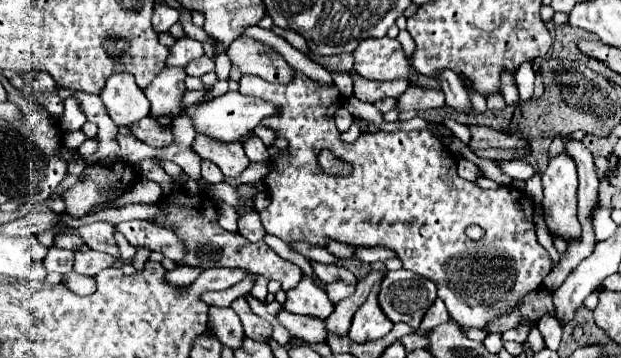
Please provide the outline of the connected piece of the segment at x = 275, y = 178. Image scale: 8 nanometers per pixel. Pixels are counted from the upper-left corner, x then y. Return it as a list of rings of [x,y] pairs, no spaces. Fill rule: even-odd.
[[[293,70],[293,80],[291,80],[289,84],[271,84],[271,82],[263,80],[261,76],[251,76],[251,74],[247,74],[247,76],[243,76],[243,78],[239,80],[239,92],[241,92],[241,94],[247,94],[247,96],[261,98],[261,100],[265,100],[265,102],[271,102],[279,112],[273,114],[273,116],[263,118],[261,124],[267,126],[267,128],[271,128],[271,130],[275,130],[275,134],[277,134],[279,138],[285,138],[285,140],[289,142],[289,146],[287,146],[285,150],[281,150],[275,158],[269,160],[269,162],[271,162],[271,170],[269,170],[269,174],[263,178],[263,186],[265,186],[267,196],[269,196],[269,206],[267,206],[265,210],[261,210],[259,216],[261,216],[261,222],[263,222],[267,234],[273,234],[273,236],[281,238],[283,242],[289,242],[289,240],[307,240],[307,242],[311,242],[311,244],[325,246],[325,242],[327,242],[329,238],[333,238],[333,240],[339,240],[339,242],[345,242],[345,244],[355,244],[355,246],[375,246],[375,244],[379,244],[379,246],[391,248],[391,250],[395,250],[397,258],[403,262],[403,268],[405,268],[405,270],[417,272],[417,274],[421,274],[421,276],[425,276],[425,278],[429,278],[429,280],[435,282],[435,286],[439,288],[439,290],[437,290],[437,296],[445,302],[445,306],[447,306],[447,310],[449,310],[449,316],[451,316],[461,328],[479,328],[479,330],[483,330],[483,328],[487,328],[487,324],[489,324],[491,320],[495,320],[495,318],[499,318],[499,316],[503,316],[503,314],[513,312],[513,310],[519,306],[519,302],[521,302],[529,292],[533,292],[533,290],[537,290],[537,288],[541,286],[543,278],[545,278],[547,272],[553,268],[553,260],[549,258],[547,250],[537,242],[537,234],[535,234],[535,228],[533,228],[533,204],[531,204],[531,200],[525,196],[525,192],[523,192],[523,190],[517,190],[517,188],[513,188],[513,186],[503,186],[503,188],[497,188],[497,190],[483,190],[483,188],[479,188],[475,182],[463,180],[463,178],[457,174],[457,160],[453,158],[451,150],[445,148],[429,130],[415,130],[415,132],[383,132],[383,130],[379,130],[379,132],[361,132],[359,138],[357,138],[355,142],[347,144],[347,142],[341,140],[341,132],[339,132],[337,126],[335,126],[335,112],[343,106],[343,96],[341,96],[339,88],[337,88],[335,84],[319,84],[319,82],[311,80],[309,76],[305,76],[305,74],[299,72],[299,70]],[[323,148],[329,148],[331,152],[339,154],[339,158],[351,162],[351,164],[353,164],[353,172],[351,172],[349,176],[327,176],[327,174],[319,168],[319,164],[317,164],[317,154],[319,154]],[[471,224],[477,224],[477,226],[481,226],[481,228],[485,230],[485,238],[483,238],[481,242],[473,242],[473,240],[469,240],[469,238],[465,236],[463,230],[465,230],[467,226],[471,226]],[[485,258],[489,258],[489,260],[491,260],[491,258],[503,258],[505,276],[493,276],[493,270],[499,272],[501,268],[489,266]]]

